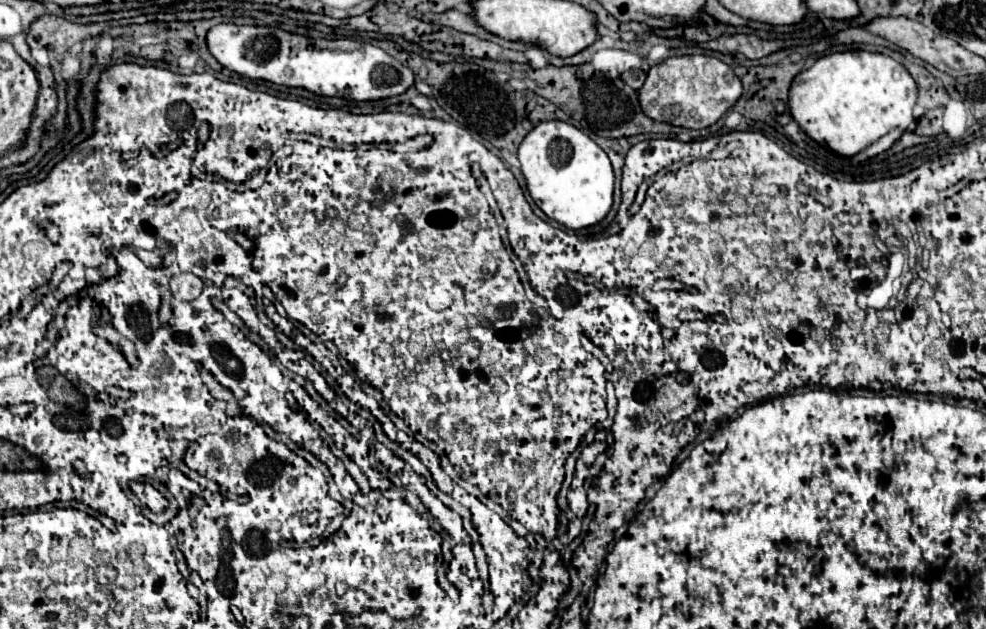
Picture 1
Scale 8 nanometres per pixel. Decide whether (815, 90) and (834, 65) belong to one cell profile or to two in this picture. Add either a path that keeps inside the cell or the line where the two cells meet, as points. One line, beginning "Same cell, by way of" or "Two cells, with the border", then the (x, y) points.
Same cell, by way of (821, 77)

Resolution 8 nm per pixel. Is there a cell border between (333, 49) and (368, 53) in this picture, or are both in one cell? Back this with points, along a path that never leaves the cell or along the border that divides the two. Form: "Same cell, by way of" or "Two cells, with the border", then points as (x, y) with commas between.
Same cell, by way of (349, 46)

